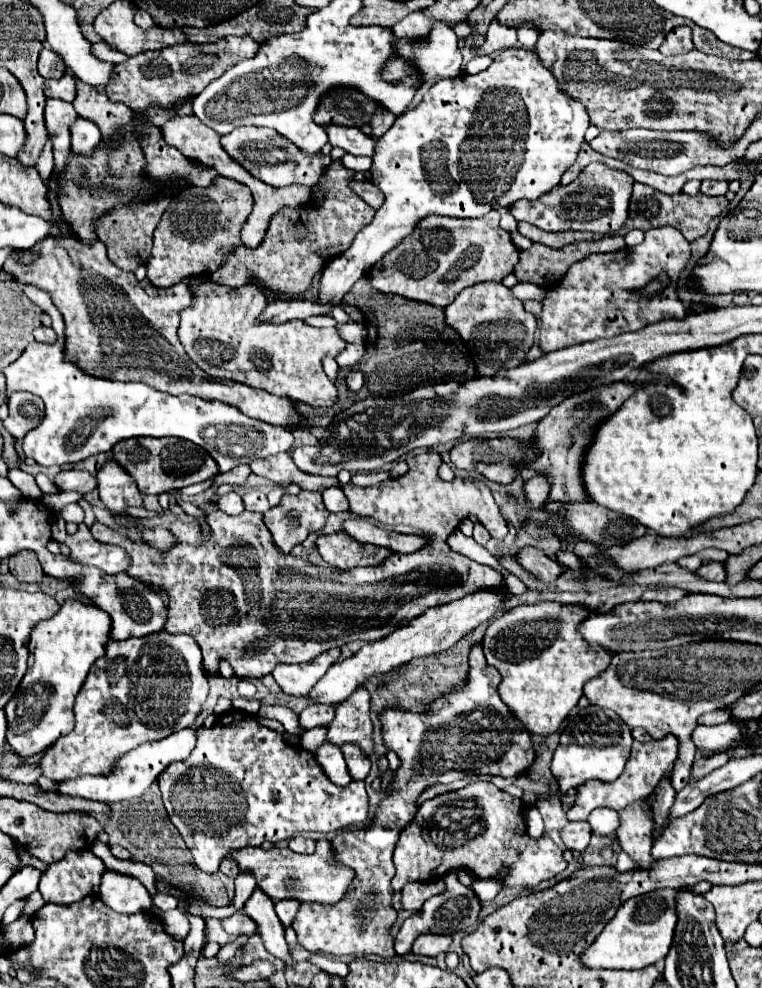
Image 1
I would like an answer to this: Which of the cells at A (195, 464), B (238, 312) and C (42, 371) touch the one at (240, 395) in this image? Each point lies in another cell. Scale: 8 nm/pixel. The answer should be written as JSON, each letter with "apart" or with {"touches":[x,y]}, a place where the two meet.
{"A":"apart","B":{"touches":[208,373]},"C":{"touches":[142,382]}}

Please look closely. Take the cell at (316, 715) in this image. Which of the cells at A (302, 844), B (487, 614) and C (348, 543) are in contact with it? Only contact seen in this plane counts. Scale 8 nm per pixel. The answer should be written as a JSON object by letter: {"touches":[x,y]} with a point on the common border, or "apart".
{"A":"apart","B":{"touches":[325,704]},"C":"apart"}

